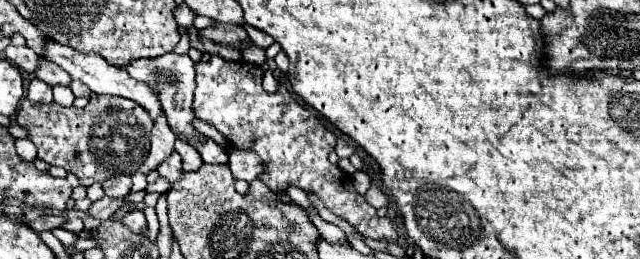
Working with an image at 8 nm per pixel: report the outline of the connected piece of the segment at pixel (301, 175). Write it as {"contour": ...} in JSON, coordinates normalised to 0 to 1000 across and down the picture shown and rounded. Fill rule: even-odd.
{"contour":[[[333,212],[327,236],[311,236],[305,251],[308,274],[308,336],[305,336],[305,452],[330,475],[352,537],[361,568],[367,575],[383,575],[383,583],[398,583],[408,614],[408,637],[414,645],[414,660],[405,676],[405,691],[430,745],[445,745],[452,730],[452,714],[461,714],[480,745],[495,753],[505,792],[520,815],[527,838],[536,838],[539,853],[545,853],[552,876],[558,876],[558,892],[570,915],[580,923],[605,923],[620,938],[620,892],[614,876],[614,861],[605,838],[589,838],[589,815],[573,792],[573,776],[555,737],[552,699],[545,676],[539,676],[527,637],[517,637],[511,598],[523,575],[523,544],[527,521],[495,452],[495,436],[489,421],[483,421],[480,405],[470,405],[470,390],[448,351],[445,328],[436,328],[436,344],[430,359],[417,359],[408,328],[411,313],[411,266],[398,243],[367,243],[367,236],[348,236],[342,212]]]}

